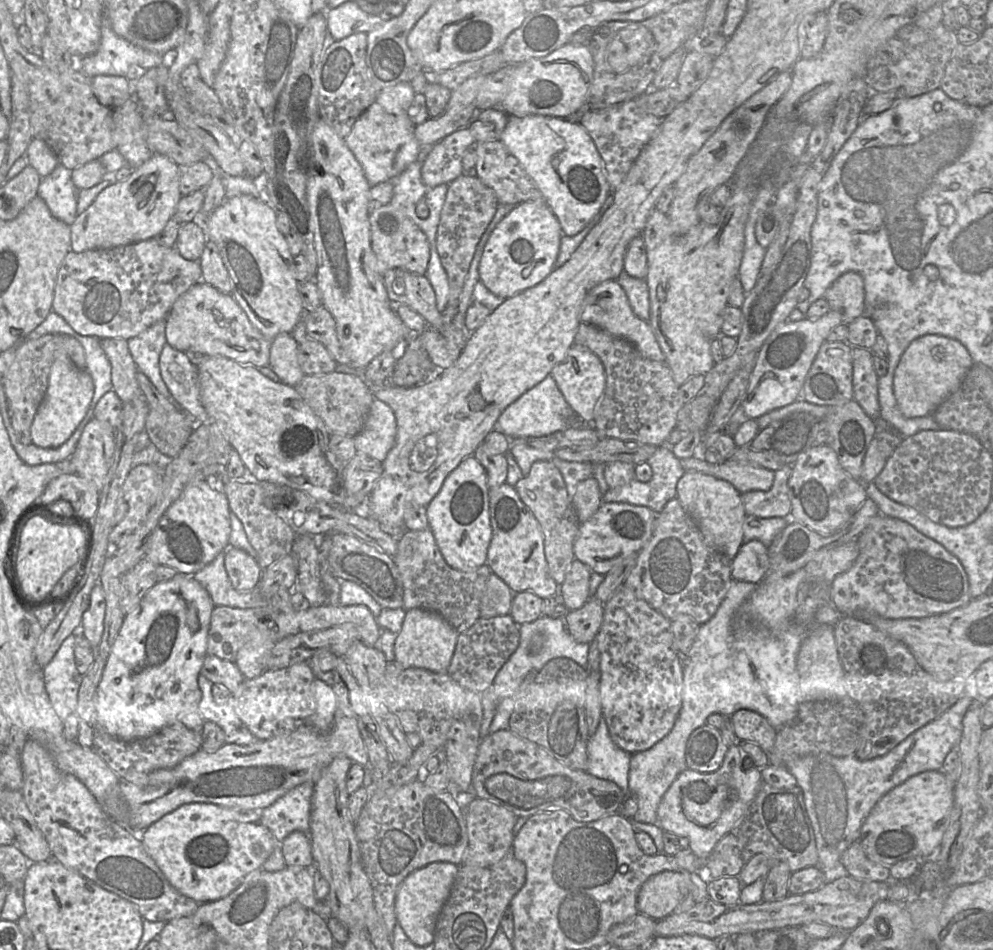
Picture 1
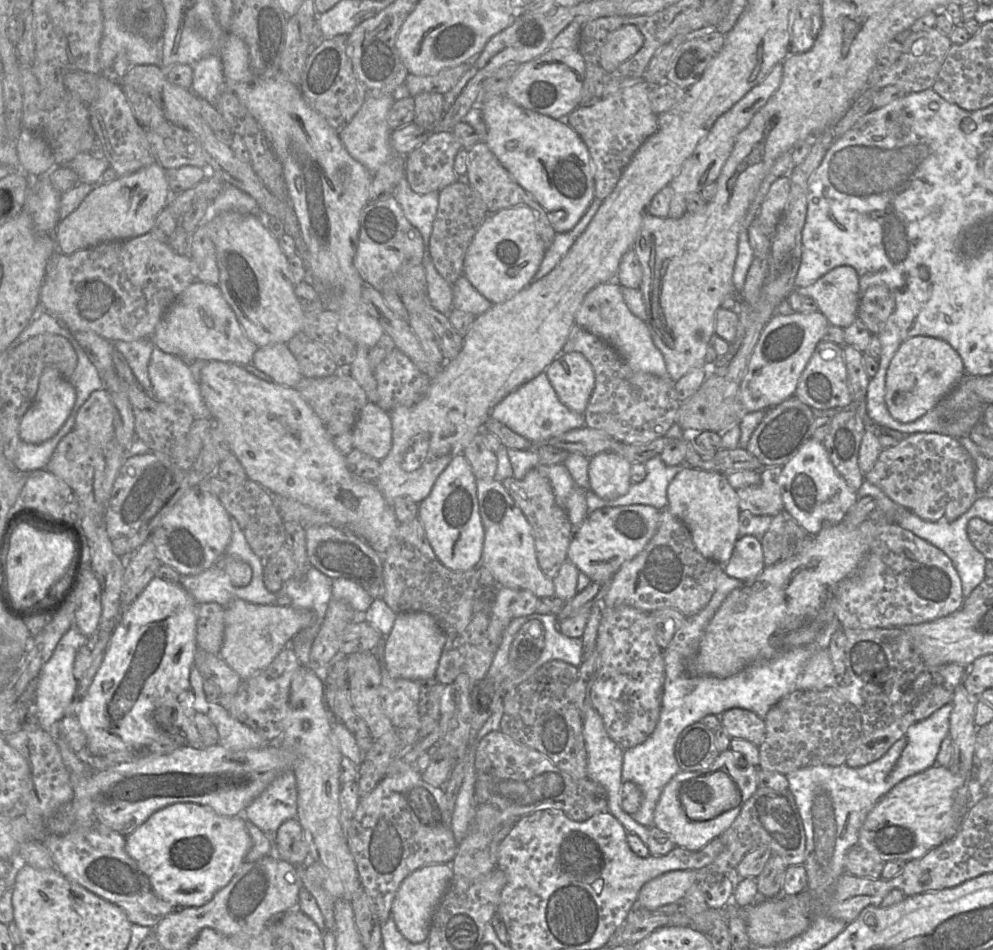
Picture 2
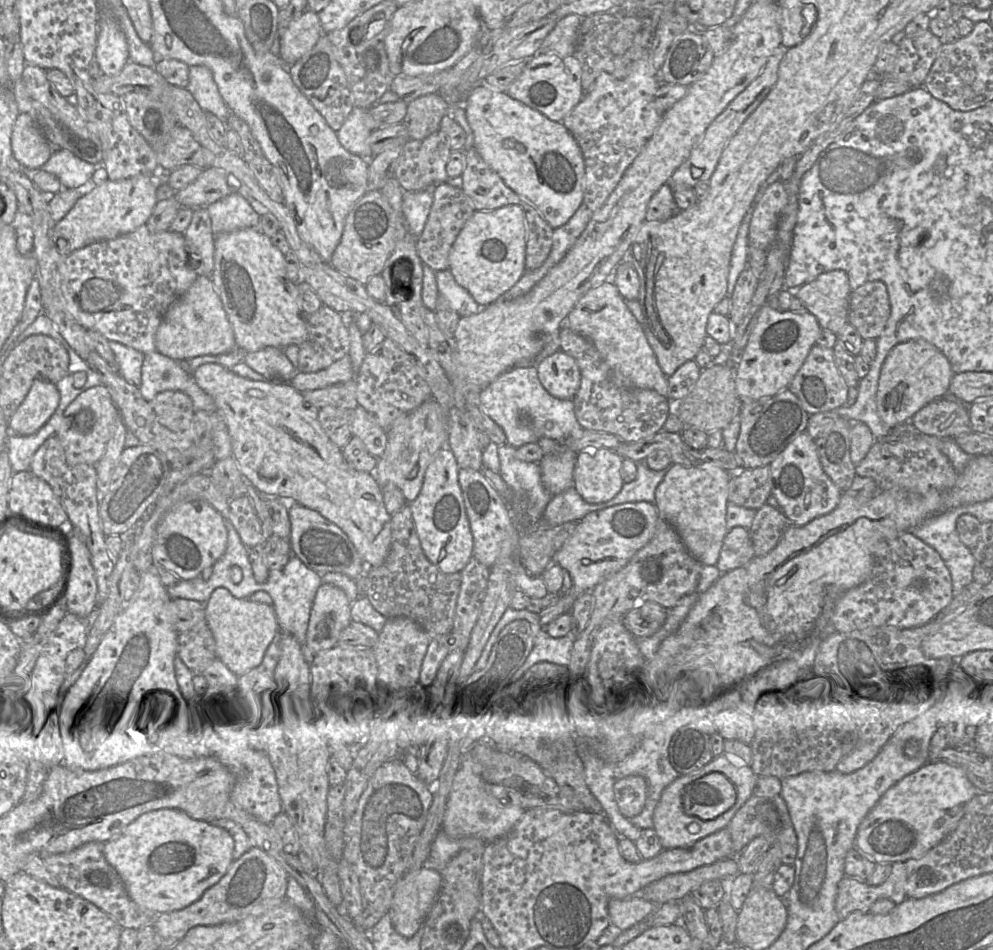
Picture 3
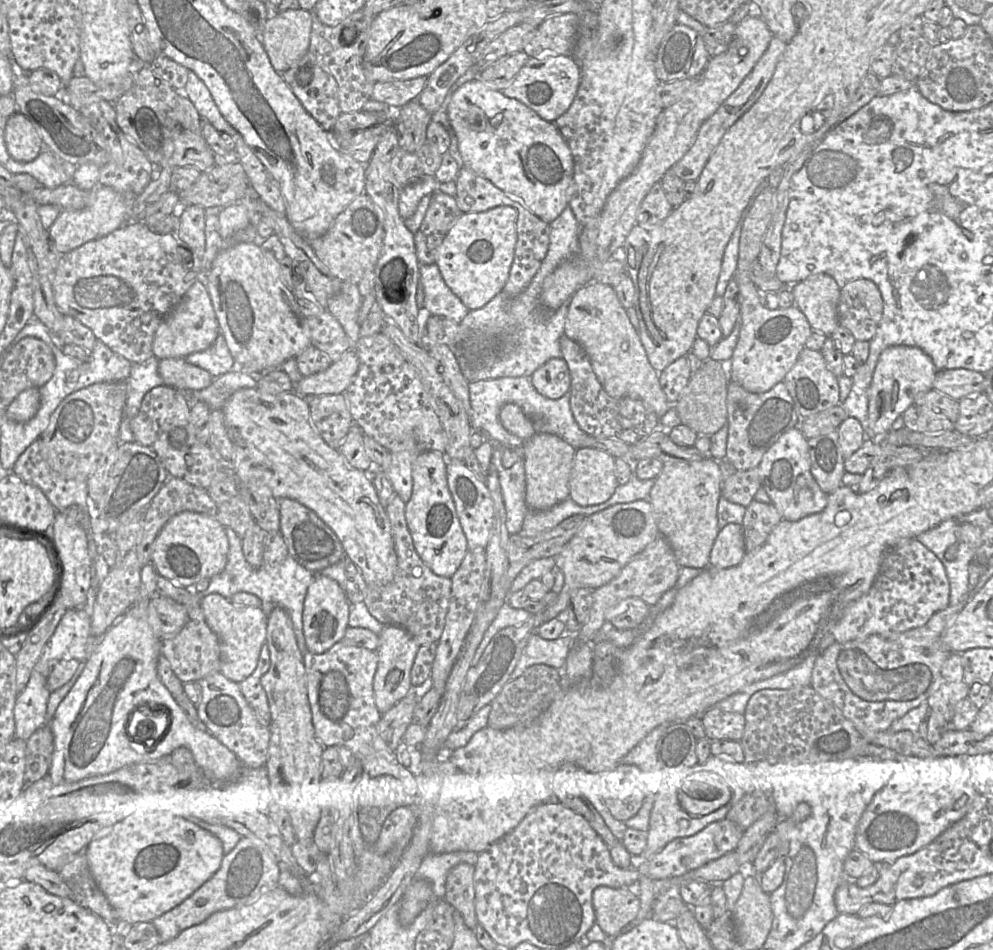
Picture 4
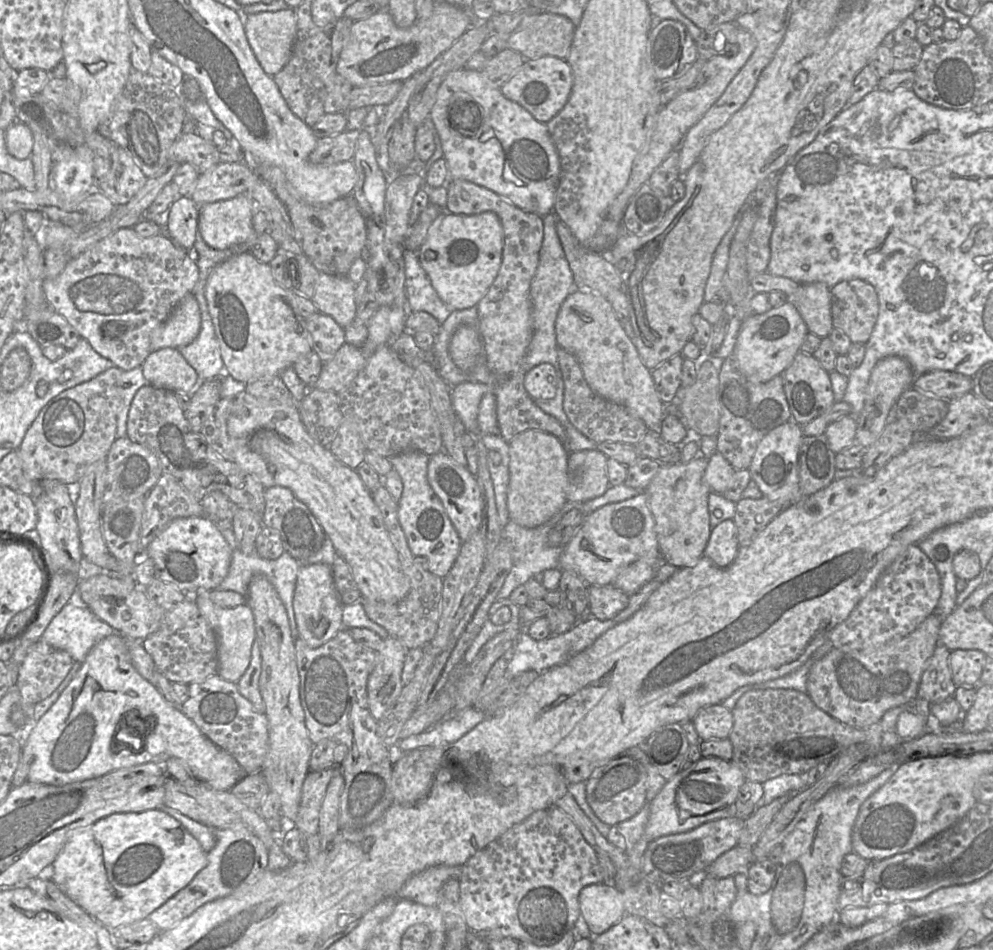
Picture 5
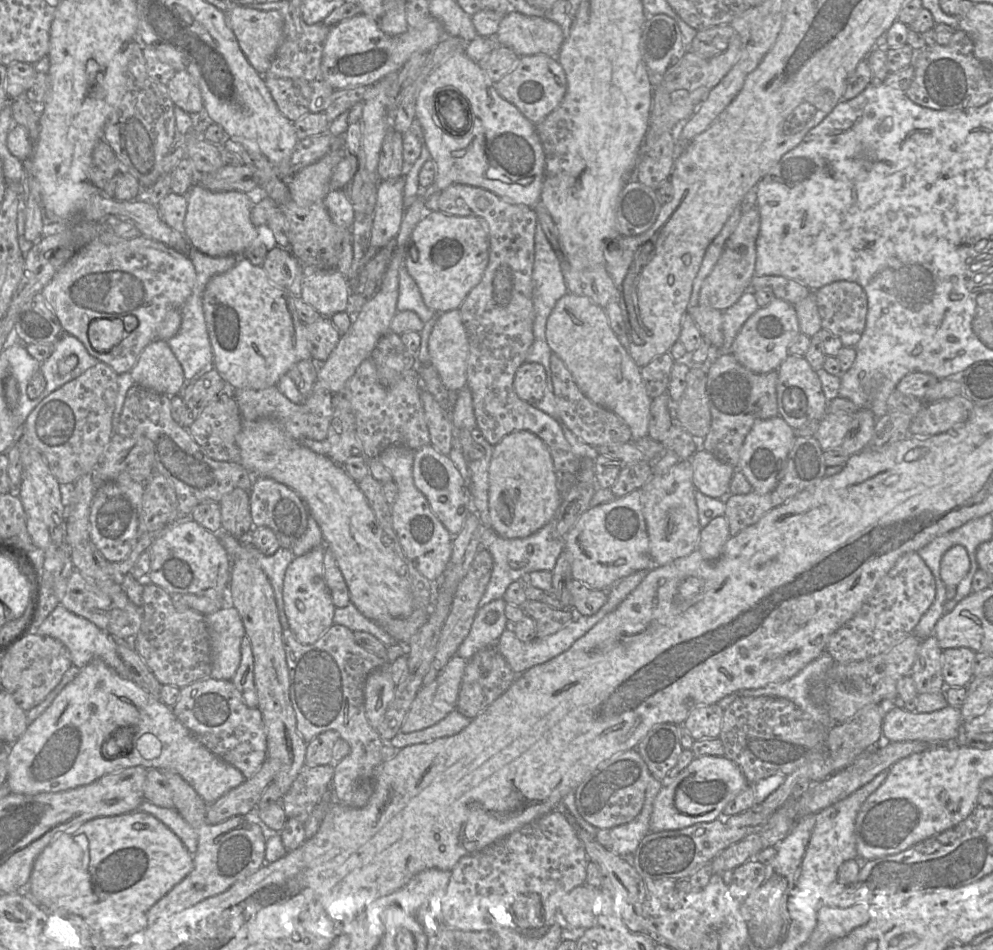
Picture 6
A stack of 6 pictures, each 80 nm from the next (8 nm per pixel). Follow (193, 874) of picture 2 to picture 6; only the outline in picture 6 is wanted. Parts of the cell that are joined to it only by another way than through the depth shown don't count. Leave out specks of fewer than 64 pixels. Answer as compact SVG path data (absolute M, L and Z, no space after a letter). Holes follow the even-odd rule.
M137 810L95 818L57 835L36 858L26 891L43 908L58 915L76 914L103 933L145 914L192 869L193 854L181 839L155 816Z

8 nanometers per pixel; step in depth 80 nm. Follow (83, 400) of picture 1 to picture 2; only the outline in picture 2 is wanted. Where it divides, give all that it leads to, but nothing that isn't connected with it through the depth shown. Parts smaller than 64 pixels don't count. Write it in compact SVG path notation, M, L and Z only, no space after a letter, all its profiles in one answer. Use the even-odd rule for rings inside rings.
M47 367L40 378L35 399L23 416L19 435L24 442L40 444L53 438L63 427L73 411L76 390L70 381L63 377L55 367Z

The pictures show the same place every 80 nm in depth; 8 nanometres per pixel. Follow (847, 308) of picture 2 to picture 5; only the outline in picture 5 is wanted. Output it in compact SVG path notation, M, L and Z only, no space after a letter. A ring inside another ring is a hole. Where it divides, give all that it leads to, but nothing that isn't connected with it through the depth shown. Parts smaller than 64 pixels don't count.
M821 282L800 284L788 299L795 305L810 333L820 338L829 336L834 328L830 287Z

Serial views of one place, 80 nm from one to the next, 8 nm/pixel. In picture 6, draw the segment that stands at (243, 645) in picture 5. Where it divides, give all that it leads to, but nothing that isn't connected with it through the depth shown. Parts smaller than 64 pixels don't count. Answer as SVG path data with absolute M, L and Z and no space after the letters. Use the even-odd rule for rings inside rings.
M222 607L205 617L211 643L210 677L231 681L240 665L241 643L246 636L241 616L234 607Z

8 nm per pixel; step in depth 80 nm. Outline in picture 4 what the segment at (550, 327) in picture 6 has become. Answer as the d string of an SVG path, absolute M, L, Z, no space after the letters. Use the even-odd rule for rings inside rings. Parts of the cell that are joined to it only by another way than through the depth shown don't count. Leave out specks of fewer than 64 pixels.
M590 282L579 288L569 299L563 334L579 343L586 351L594 373L604 390L615 398L632 398L650 406L661 418L672 405L667 400L660 381L659 372L649 362L638 331L632 326L627 311L616 296L612 286Z

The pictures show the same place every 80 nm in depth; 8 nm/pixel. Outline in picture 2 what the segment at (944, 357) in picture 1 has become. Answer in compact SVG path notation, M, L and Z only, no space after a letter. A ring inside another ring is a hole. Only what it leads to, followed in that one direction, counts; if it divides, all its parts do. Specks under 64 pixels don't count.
M931 336L911 337L900 345L887 369L885 403L888 411L900 422L913 422L933 410L965 376L963 360L948 342Z

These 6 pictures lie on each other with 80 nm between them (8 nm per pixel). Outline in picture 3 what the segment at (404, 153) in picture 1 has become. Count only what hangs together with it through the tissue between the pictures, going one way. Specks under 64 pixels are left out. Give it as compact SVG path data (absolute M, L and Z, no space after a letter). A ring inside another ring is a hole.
M356 108L345 120L341 128L336 132L337 138L344 149L366 160L373 158L368 138L375 128L370 109Z

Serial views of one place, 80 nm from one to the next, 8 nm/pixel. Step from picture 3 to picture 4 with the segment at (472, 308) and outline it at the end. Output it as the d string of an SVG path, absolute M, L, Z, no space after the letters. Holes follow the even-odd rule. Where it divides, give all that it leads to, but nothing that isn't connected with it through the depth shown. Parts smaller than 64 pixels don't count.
M420 263L419 283L424 290L422 307L432 315L459 323L469 312L469 309L446 285L436 264Z

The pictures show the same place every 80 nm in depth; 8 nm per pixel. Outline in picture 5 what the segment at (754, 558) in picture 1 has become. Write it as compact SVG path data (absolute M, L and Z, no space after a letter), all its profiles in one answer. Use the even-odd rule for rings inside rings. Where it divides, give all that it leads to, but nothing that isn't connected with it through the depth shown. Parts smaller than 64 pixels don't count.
M729 519L711 530L703 556L718 567L727 567L734 561L738 549L737 529L734 521Z

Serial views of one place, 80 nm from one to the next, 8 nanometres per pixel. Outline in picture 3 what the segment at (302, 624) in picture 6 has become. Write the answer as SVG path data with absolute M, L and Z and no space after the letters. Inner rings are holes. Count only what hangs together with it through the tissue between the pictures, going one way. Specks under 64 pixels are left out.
M327 583L319 587L311 609L306 638L307 646L314 655L337 645L343 631L352 623L351 605L352 602L340 588Z

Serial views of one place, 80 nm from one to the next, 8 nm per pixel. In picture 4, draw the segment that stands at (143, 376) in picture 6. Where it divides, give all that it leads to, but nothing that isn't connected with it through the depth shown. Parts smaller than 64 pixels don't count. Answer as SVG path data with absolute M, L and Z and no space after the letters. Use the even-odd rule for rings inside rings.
M165 358L159 360L158 373L163 384L183 392L196 392L210 386L214 378L197 366L189 364L184 358Z

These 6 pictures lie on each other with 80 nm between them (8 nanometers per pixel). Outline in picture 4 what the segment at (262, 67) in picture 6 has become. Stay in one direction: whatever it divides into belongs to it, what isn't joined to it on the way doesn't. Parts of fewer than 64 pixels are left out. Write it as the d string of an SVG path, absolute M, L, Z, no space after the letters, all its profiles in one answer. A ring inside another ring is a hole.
M287 9L266 22L260 42L278 73L285 72L307 53L313 17L314 11Z

